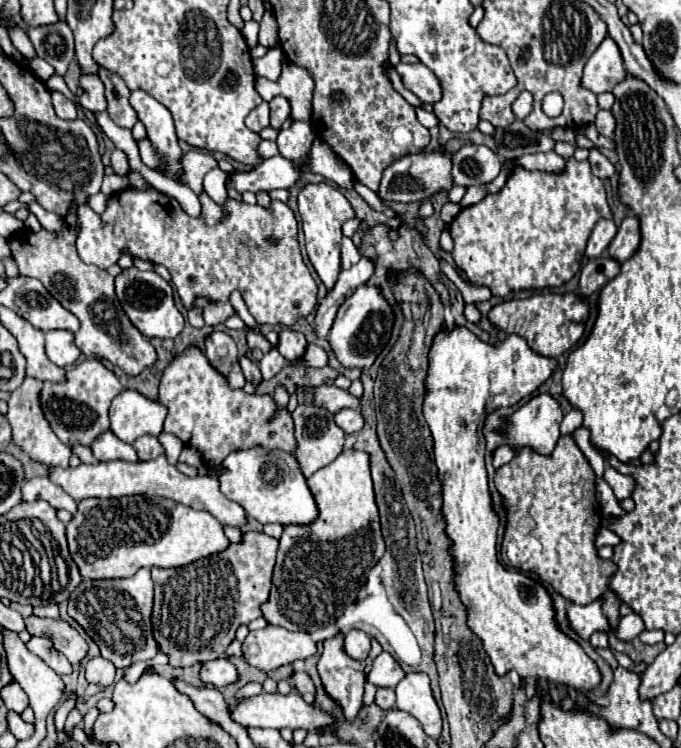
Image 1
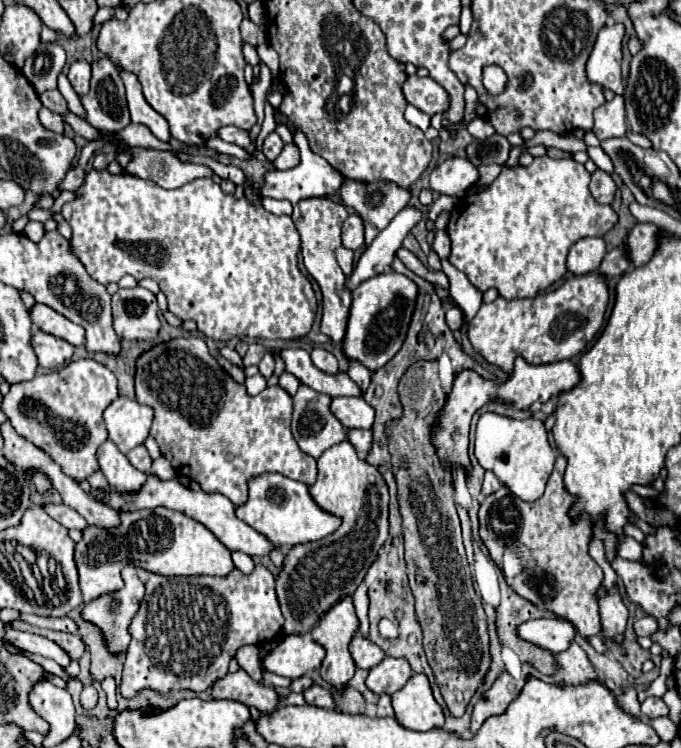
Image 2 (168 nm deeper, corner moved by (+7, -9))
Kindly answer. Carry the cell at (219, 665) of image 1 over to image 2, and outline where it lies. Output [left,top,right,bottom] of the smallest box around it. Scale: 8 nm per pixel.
[212,670,278,712]

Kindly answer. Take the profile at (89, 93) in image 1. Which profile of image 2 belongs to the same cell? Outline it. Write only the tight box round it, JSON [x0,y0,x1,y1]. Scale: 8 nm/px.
[68,62,90,96]

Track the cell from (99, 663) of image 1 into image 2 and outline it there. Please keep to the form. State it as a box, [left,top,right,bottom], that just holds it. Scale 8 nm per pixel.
[80,684,98,710]

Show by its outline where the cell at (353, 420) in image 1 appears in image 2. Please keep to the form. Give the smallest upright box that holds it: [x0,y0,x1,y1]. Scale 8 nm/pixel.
[346,428,372,459]

